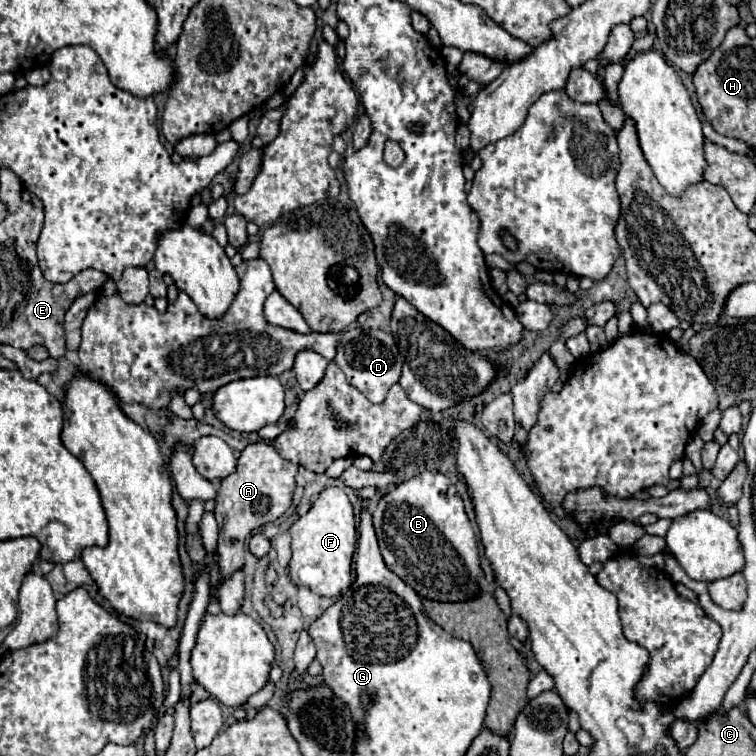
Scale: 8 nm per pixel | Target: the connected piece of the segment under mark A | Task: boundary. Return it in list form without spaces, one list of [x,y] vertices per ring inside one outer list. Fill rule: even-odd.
[[[253,442],[241,452],[235,472],[223,478],[215,498],[215,518],[219,524],[219,584],[243,568],[243,540],[255,528],[261,528],[267,522],[275,522],[290,507],[297,472],[297,465],[281,456],[275,456],[271,446],[265,442]]]

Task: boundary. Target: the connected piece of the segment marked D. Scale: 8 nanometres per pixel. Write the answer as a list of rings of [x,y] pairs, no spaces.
[[[349,328],[341,334],[341,342],[337,346],[335,362],[345,372],[349,384],[353,384],[367,400],[381,404],[393,384],[399,382],[403,356],[397,350],[393,336],[385,330],[365,330],[365,328]]]

